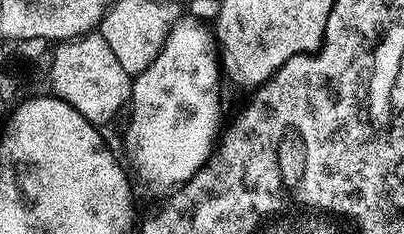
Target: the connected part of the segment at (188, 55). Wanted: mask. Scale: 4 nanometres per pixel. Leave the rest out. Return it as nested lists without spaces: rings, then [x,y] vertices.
[[[180,17],[172,21],[162,51],[150,67],[135,74],[132,82],[132,117],[127,124],[132,129],[140,162],[151,174],[158,175],[163,181],[178,182],[183,178],[192,178],[212,156],[221,128],[220,75],[222,61],[218,56],[218,42],[213,30],[209,26],[207,29],[196,17]]]

